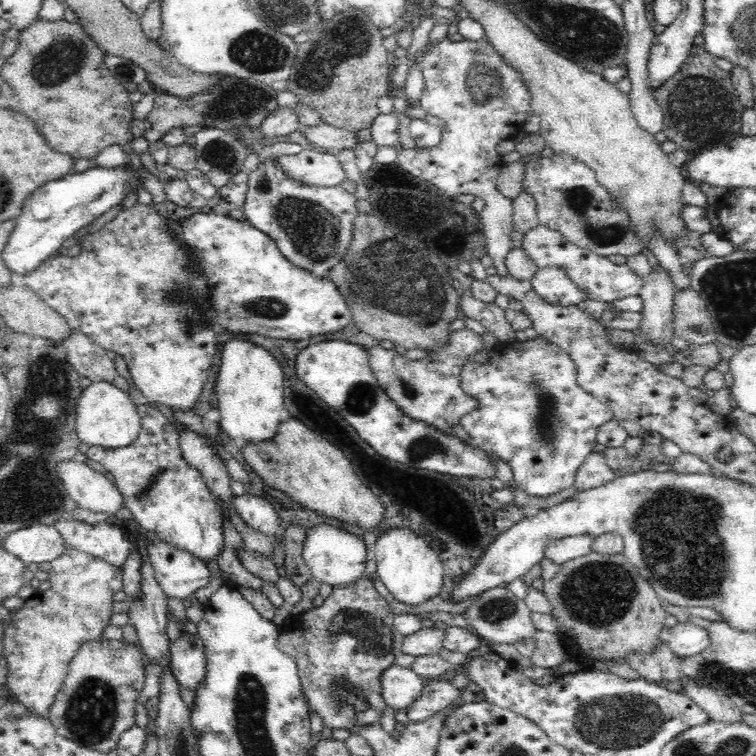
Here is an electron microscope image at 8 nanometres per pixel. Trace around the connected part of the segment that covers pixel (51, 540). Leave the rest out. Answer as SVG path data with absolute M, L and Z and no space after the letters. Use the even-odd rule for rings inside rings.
M40 523L11 532L1 545L8 554L13 554L25 565L30 562L52 562L65 549L64 540L58 529L54 525L46 526Z

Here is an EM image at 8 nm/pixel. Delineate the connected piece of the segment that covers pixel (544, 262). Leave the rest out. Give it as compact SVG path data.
M538 223L536 228L523 234L522 250L537 267L557 266L561 268L577 288L585 290L590 300L610 303L626 296L636 296L642 288L644 278L636 275L626 263L614 264L609 257L600 256L590 249L584 249L567 242L563 235Z

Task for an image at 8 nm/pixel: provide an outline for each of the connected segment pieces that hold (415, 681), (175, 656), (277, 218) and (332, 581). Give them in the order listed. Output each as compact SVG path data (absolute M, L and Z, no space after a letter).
M396 664L382 672L381 683L384 702L394 712L407 710L416 698L420 698L425 684L411 668Z
M187 632L172 642L170 653L170 669L174 680L196 694L196 686L202 684L206 676L205 646L195 634Z
M268 158L248 173L248 190L243 204L248 224L270 236L278 249L296 266L316 278L325 278L330 268L338 264L350 249L354 218L358 218L358 199L342 185L321 187L295 182L275 162Z
M325 523L307 528L306 533L302 556L308 563L312 576L320 583L326 583L333 588L342 588L352 586L358 578L365 575L364 568L370 556L367 555L368 549L361 537Z

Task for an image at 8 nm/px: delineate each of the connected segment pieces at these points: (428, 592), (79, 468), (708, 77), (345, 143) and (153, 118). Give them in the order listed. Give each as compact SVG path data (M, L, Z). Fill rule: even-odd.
M394 528L380 534L372 550L377 574L392 596L402 604L418 606L436 598L442 590L444 571L438 554L408 528Z
M66 460L56 466L56 471L78 507L92 512L105 512L112 517L125 507L124 497L117 485L85 462Z
M693 45L680 70L653 92L664 114L662 131L668 141L678 145L678 149L693 155L742 136L744 108L734 90L731 75L714 62L714 57L704 47Z
M322 123L318 126L300 126L299 132L306 140L314 144L316 150L325 152L337 152L339 150L355 149L360 141L356 134L343 129L334 128Z
M216 74L217 82L210 87L207 93L197 94L188 99L177 98L172 94L162 91L155 91L154 109L147 114L150 129L142 136L151 145L160 141L168 132L174 128L218 128L232 137L238 139L241 136L239 129L248 127L256 131L259 125L266 120L272 112L281 106L277 90L255 78L236 78L236 76L226 76Z

